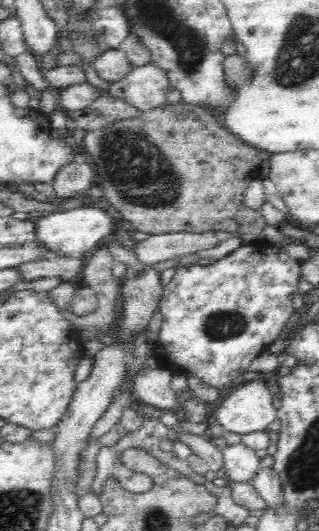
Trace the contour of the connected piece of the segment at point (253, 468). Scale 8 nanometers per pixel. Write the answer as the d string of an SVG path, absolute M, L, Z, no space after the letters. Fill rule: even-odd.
M241 443L221 450L225 473L230 481L249 481L256 474L262 459Z

